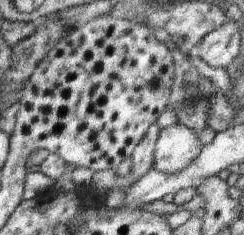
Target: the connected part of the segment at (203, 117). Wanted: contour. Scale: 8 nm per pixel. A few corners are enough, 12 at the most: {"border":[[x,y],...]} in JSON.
{"border":[[173,50],[167,108],[197,134],[207,127],[217,86]]}

